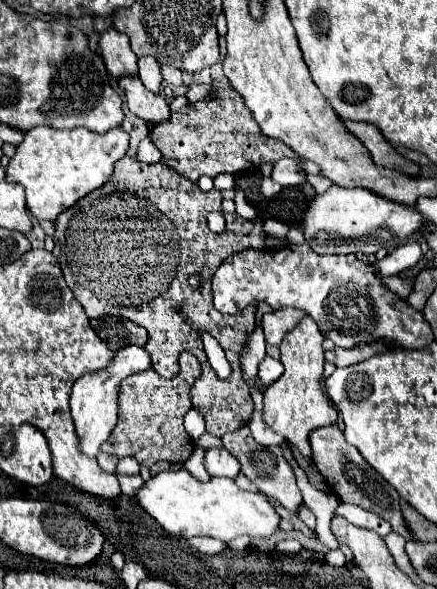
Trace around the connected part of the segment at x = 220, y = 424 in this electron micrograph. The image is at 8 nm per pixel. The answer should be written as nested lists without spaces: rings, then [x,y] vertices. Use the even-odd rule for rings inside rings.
[[[124,156],[114,164],[108,184],[56,218],[54,234],[54,256],[88,318],[128,316],[144,326],[148,330],[146,350],[152,356],[152,368],[164,378],[178,374],[180,352],[186,350],[198,356],[202,376],[192,386],[192,406],[204,414],[206,432],[214,436],[246,426],[254,410],[250,390],[240,378],[240,348],[256,324],[256,304],[250,304],[240,314],[224,316],[212,304],[208,280],[228,256],[242,250],[262,250],[266,238],[262,218],[246,220],[236,214],[224,216],[226,230],[222,234],[210,232],[206,216],[220,210],[220,204],[222,194],[216,188],[204,192],[196,182],[170,172],[162,162],[144,164]],[[190,274],[200,274],[202,284],[198,290],[190,288]],[[176,306],[184,308],[188,322],[174,312]],[[198,330],[218,340],[232,366],[230,378],[220,380],[210,368]]]

